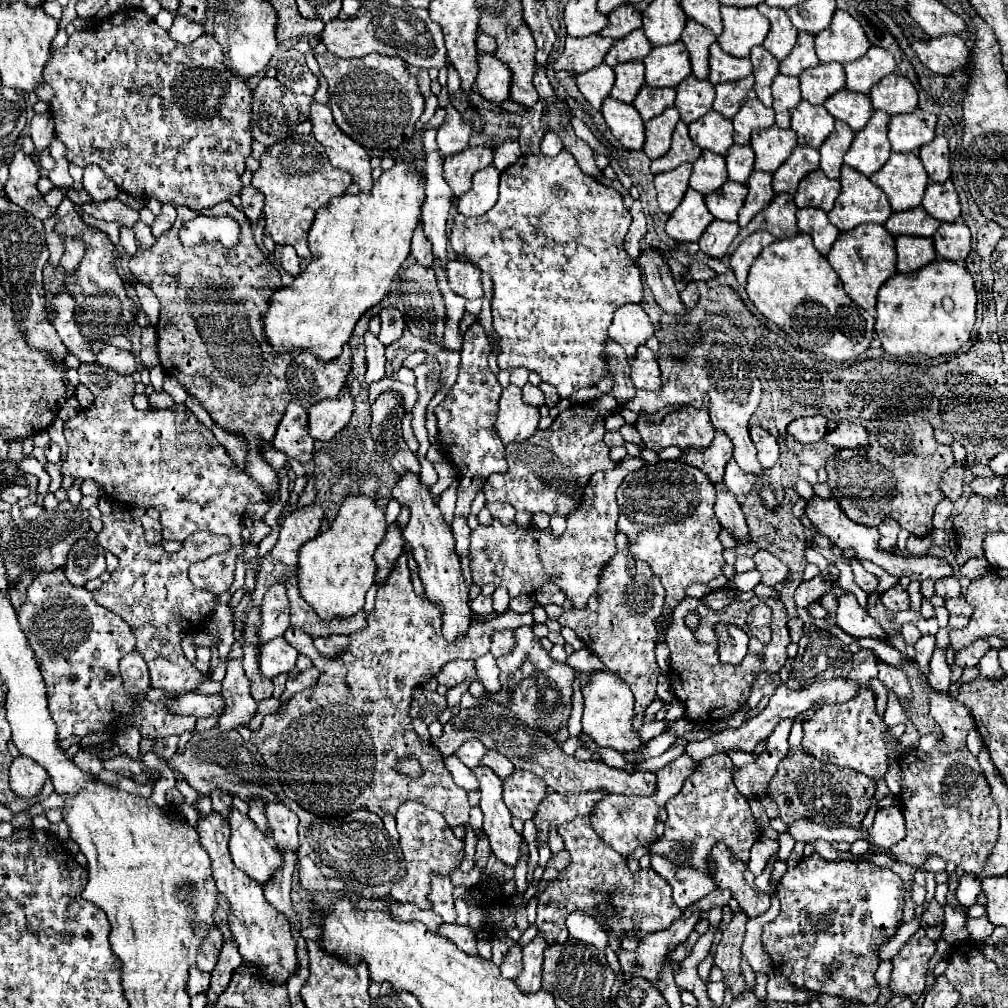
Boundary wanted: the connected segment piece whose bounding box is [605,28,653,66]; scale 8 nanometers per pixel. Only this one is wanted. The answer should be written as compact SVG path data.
M643 28L631 32L629 36L617 40L613 48L607 52L605 62L609 66L617 66L621 62L631 62L631 60L643 60L651 52L653 44L647 40Z

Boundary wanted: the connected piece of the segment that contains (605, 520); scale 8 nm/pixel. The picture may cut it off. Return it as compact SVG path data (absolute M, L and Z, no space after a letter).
M625 456L613 470L597 472L583 488L583 504L567 516L567 528L561 536L555 536L551 528L521 528L517 524L503 526L493 520L491 526L479 526L471 532L471 574L473 584L485 586L505 586L509 596L531 596L543 584L557 584L575 608L583 608L587 598L597 590L599 570L615 554L615 534L617 534L617 498L615 492L623 478L641 468L643 460L635 456Z

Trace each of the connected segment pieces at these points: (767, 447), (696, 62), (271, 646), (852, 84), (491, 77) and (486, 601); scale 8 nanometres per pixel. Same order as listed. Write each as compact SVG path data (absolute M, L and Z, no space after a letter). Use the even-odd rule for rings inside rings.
M751 426L749 432L751 432L751 440L753 440L755 448L757 448L757 458L759 458L761 466L771 468L779 458L777 440L761 426Z
M687 20L687 26L685 26L683 34L681 34L681 40L689 50L693 74L699 80L705 80L709 76L709 46L717 38L709 32L709 28L701 26L695 20Z
M277 636L275 640L269 640L263 644L261 654L259 654L259 666L261 672L267 678L275 678L277 674L291 672L295 668L299 652L291 648L291 644L285 640L285 636Z
M871 46L863 58L845 64L847 88L853 92L869 94L869 90L875 84L879 84L885 76L893 74L893 70L895 70L893 54L889 54L885 48Z
M479 54L479 74L477 74L477 92L491 102L501 102L509 96L511 72L509 68L497 60L493 54Z
M479 594L473 602L471 602L471 610L473 610L473 614L477 614L477 616L493 616L495 612L493 612L493 606L491 606L491 598L489 596L483 596L483 594Z

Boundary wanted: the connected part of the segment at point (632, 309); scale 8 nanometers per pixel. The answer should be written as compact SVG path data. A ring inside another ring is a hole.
M625 304L615 312L609 326L609 338L623 346L627 358L635 356L637 348L653 336L653 322L639 304Z

